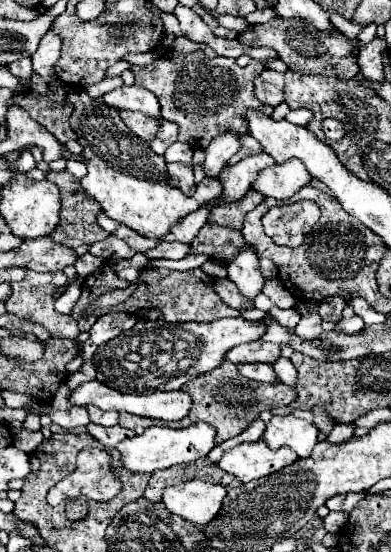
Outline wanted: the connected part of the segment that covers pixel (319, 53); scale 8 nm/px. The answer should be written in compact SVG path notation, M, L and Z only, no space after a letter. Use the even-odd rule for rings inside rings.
M276 16L270 22L249 26L239 36L240 43L254 48L272 48L278 52L278 56L296 72L300 74L322 74L322 72L334 72L336 78L354 78L358 74L356 56L352 54L352 48L356 42L348 40L340 30L334 30L334 34L318 34L318 30L304 28L304 22L300 18L282 18Z

